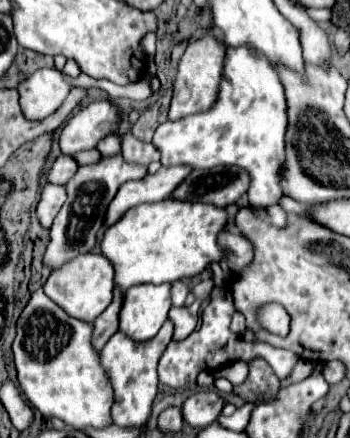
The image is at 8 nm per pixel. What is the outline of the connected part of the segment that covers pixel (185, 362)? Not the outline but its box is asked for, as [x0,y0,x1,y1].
[158,287,298,388]

